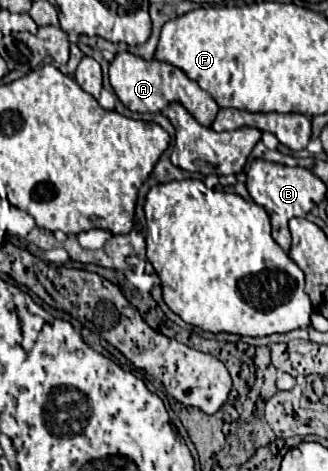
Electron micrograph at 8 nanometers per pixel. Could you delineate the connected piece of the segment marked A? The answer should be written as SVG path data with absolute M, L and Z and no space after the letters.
M130 52L118 54L110 64L110 84L120 102L132 112L162 112L170 102L180 102L202 126L210 126L218 114L218 104L204 92L198 82L190 80L180 68L168 62L146 62Z

